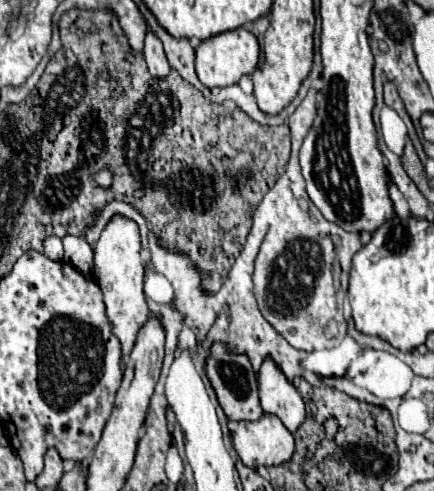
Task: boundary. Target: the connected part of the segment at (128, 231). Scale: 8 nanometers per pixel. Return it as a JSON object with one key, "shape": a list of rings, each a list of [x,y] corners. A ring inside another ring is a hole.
{"shape":[[[115,216],[103,230],[93,252],[95,252],[93,278],[97,280],[99,288],[105,294],[105,306],[111,330],[121,342],[123,358],[127,358],[131,354],[131,348],[135,346],[135,332],[139,332],[139,328],[143,328],[143,324],[147,324],[149,320],[149,310],[143,296],[143,260],[141,260],[141,240],[137,224],[127,218]]]}

